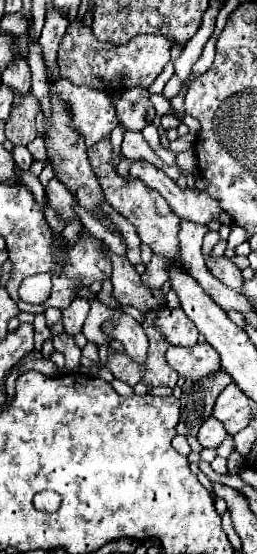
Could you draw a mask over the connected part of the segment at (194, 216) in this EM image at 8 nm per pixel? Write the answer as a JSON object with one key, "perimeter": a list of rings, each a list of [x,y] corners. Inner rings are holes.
{"perimeter":[[[134,163],[130,167],[130,173],[148,183],[148,187],[160,191],[172,211],[176,211],[176,215],[182,219],[208,225],[210,221],[216,221],[222,211],[220,203],[208,197],[208,191],[196,187],[178,187],[164,171],[160,171],[152,163]]]}

